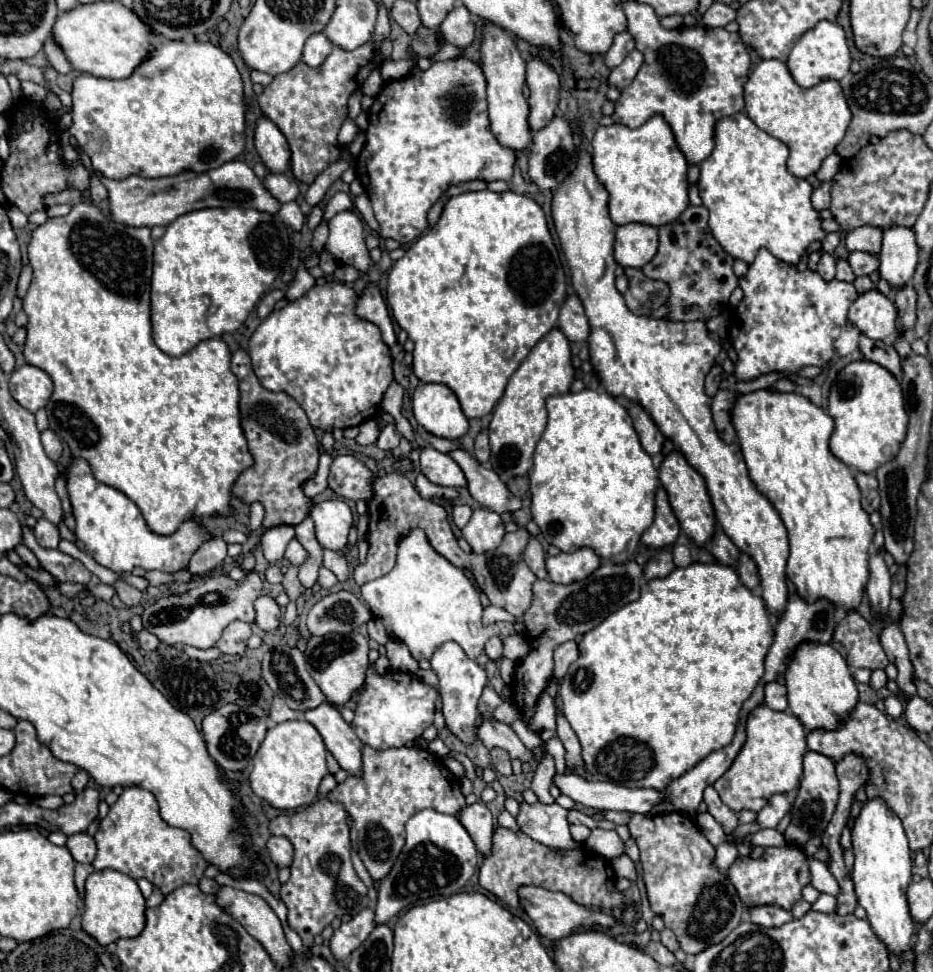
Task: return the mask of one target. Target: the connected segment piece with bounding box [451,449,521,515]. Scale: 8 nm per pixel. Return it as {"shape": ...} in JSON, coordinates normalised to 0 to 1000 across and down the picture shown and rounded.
{"shape":[[[490,462],[483,466],[488,476],[496,483],[501,491],[501,503],[507,509],[509,515],[513,515],[518,522],[539,530],[539,528],[552,528],[558,524],[558,513],[552,511],[541,497],[531,489],[531,485],[520,483],[509,470],[505,470],[501,464]]]}

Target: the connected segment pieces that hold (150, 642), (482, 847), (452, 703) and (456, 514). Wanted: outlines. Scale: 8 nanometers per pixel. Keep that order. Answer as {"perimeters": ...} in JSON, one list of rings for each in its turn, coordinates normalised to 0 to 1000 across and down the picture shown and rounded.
{"perimeters":[[[[149,649],[149,664],[155,668],[155,670],[164,670],[170,666],[170,657],[166,657],[166,653],[162,653],[160,649]]],[[[511,824],[509,828],[498,828],[492,845],[505,859],[511,876],[518,882],[522,882],[526,878],[526,869],[528,869],[528,841],[526,841],[526,834],[522,832],[522,828],[516,824]]],[[[479,659],[475,664],[471,664],[466,668],[466,672],[460,678],[462,688],[468,692],[471,697],[471,715],[475,721],[475,738],[479,748],[496,762],[496,764],[505,764],[511,754],[509,754],[509,740],[513,736],[511,731],[511,721],[513,715],[518,711],[518,707],[522,705],[522,692],[520,688],[516,688],[507,678],[501,676],[501,672],[488,662],[488,659]]],[[[488,520],[483,532],[486,532],[486,538],[488,538],[492,544],[496,544],[496,542],[501,540],[503,532],[505,532],[505,524],[503,524],[501,520]]]]}

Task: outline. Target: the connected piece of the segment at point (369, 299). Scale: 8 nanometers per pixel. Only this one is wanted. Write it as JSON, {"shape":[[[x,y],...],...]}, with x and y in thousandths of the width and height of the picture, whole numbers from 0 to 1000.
{"shape":[[[393,295],[391,301],[385,306],[385,312],[383,312],[383,324],[387,328],[393,328],[398,332],[402,332],[408,343],[411,343],[411,349],[415,355],[421,355],[426,349],[423,349],[423,341],[421,336],[420,327],[417,324],[416,316],[406,297],[404,295]]]}

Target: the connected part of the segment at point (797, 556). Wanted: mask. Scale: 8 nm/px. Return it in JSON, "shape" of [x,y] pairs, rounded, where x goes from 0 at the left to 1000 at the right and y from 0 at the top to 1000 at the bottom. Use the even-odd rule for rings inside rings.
{"shape":[[[818,400],[818,402],[807,402],[807,404],[801,404],[801,406],[792,408],[792,415],[788,415],[786,435],[788,435],[790,452],[792,452],[792,458],[794,458],[794,466],[796,466],[798,476],[801,476],[803,493],[807,495],[811,505],[818,507],[826,515],[826,520],[833,524],[833,528],[837,530],[837,534],[839,534],[839,538],[844,542],[846,563],[848,563],[848,569],[846,569],[846,575],[844,575],[844,594],[850,598],[856,614],[863,616],[865,620],[886,616],[895,624],[901,624],[906,629],[916,629],[923,622],[923,616],[925,616],[925,610],[927,610],[927,604],[929,604],[929,598],[931,598],[931,565],[934,565],[934,559],[936,559],[936,552],[938,552],[938,542],[934,540],[931,530],[923,522],[923,507],[921,507],[921,501],[919,501],[919,497],[916,497],[916,493],[912,489],[912,483],[889,464],[889,450],[893,445],[893,431],[880,419],[876,419],[874,415],[863,410],[861,406],[854,406],[854,404],[826,404],[826,402]]]}

